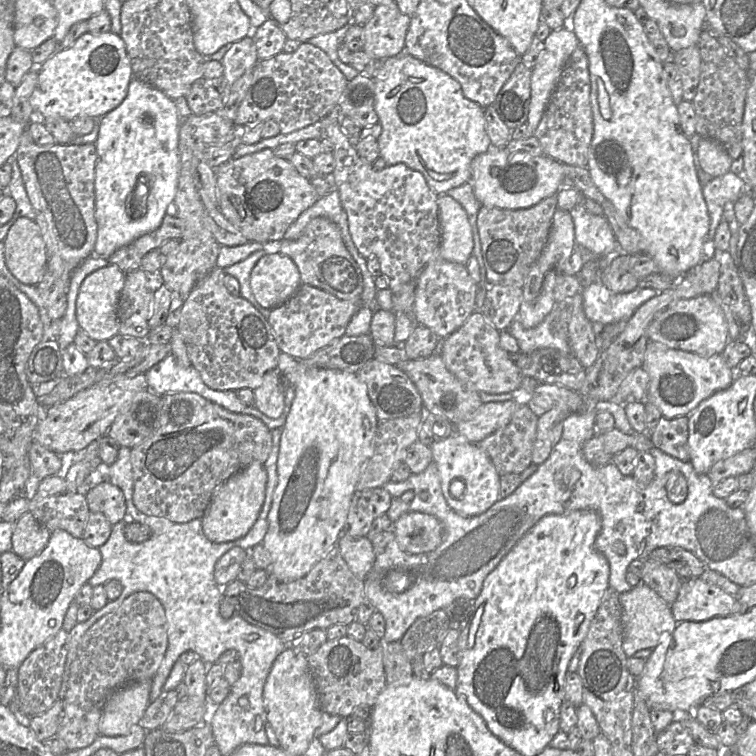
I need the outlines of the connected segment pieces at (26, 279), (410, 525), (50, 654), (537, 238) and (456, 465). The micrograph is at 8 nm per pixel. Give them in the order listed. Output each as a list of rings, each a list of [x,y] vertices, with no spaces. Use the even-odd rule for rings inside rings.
[[[25,217],[15,220],[4,240],[4,259],[12,276],[29,286],[37,286],[47,267],[47,255],[40,228]]]
[[[409,512],[393,523],[392,530],[400,548],[409,554],[435,550],[443,541],[444,529],[433,515]]]
[[[61,628],[43,645],[34,649],[19,666],[16,697],[18,709],[24,716],[44,713],[58,699],[67,657],[67,638],[68,632]]]
[[[557,194],[526,209],[481,207],[477,226],[489,285],[499,284],[523,288],[526,277],[547,243],[556,209]]]
[[[453,434],[432,444],[430,450],[433,461],[439,470],[444,498],[455,512],[468,517],[478,516],[486,512],[500,499],[501,476],[490,457],[478,444]],[[456,479],[462,480],[466,485],[463,498],[455,498],[450,493],[450,484]]]

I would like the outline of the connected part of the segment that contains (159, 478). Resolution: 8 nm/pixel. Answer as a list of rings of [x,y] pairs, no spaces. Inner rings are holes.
[[[196,393],[166,394],[157,428],[131,448],[133,503],[145,515],[175,523],[201,519],[216,488],[251,463],[264,464],[271,449],[272,433],[261,420],[230,412]]]

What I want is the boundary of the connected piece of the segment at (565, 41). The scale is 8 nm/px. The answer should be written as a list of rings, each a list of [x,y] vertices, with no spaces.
[[[562,27],[557,30],[552,30],[544,41],[544,44],[545,48],[541,51],[539,59],[532,69],[531,75],[531,96],[526,123],[532,133],[537,129],[542,119],[566,63],[574,50],[579,46],[579,40],[574,31],[567,30],[565,27]]]

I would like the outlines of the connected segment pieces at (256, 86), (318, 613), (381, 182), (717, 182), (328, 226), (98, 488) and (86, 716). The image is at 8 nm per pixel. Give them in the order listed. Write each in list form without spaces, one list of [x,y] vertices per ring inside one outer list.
[[[301,43],[293,53],[284,51],[265,60],[259,60],[253,68],[248,92],[239,105],[234,125],[242,128],[250,123],[275,120],[281,134],[290,134],[318,123],[339,104],[347,86],[345,75],[320,48]]]
[[[337,545],[302,578],[292,581],[281,581],[269,573],[267,581],[259,588],[250,588],[244,582],[236,579],[222,588],[222,596],[226,597],[240,615],[251,625],[260,627],[277,636],[286,645],[291,645],[302,634],[313,629],[327,630],[335,624],[348,626],[355,621],[357,610],[365,599],[363,580],[356,577],[343,559]]]
[[[341,122],[330,124],[324,129],[324,137],[334,145],[335,168],[332,173],[335,188],[339,192],[341,204],[348,216],[352,240],[365,258],[377,258],[381,272],[387,277],[389,289],[396,292],[408,282],[416,282],[412,318],[418,325],[429,328],[439,338],[444,339],[459,329],[475,311],[478,284],[470,276],[465,265],[445,260],[440,254],[441,228],[438,195],[428,186],[424,176],[399,163],[377,171],[357,153],[349,137],[342,130]]]
[[[728,171],[722,176],[713,177],[702,186],[703,198],[709,214],[707,247],[715,231],[723,220],[723,209],[727,202],[736,202],[743,194],[750,193],[748,183],[742,175]]]
[[[313,218],[297,239],[280,241],[280,252],[296,264],[302,284],[327,291],[341,300],[361,299],[363,293],[361,270],[347,250],[339,227],[330,219]]]
[[[103,481],[86,487],[85,494],[90,512],[102,513],[112,525],[124,519],[126,503],[119,487],[109,481]]]
[[[135,592],[128,596],[123,603],[114,611],[106,614],[99,620],[97,620],[83,635],[81,642],[77,649],[77,655],[70,666],[70,674],[68,680],[67,692],[63,699],[63,711],[59,722],[59,727],[56,733],[56,737],[62,740],[68,751],[74,751],[89,746],[99,734],[99,720],[102,714],[103,707],[110,697],[110,695],[116,690],[134,683],[144,680],[152,680],[156,674],[166,652],[167,648],[167,620],[164,608],[160,601],[150,592]]]

